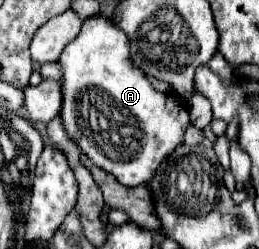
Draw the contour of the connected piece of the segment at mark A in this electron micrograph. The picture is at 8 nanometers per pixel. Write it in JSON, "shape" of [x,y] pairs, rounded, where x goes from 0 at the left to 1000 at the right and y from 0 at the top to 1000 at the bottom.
{"shape":[[[347,64],[317,88],[317,112],[286,169],[255,177],[247,209],[232,217],[224,265],[239,281],[232,482],[247,498],[255,538],[378,675],[440,699],[463,739],[564,739],[564,723],[595,707],[595,675],[610,675],[610,659],[649,627],[649,610],[703,578],[710,514],[734,498],[718,418],[703,418],[680,386],[625,378],[587,353],[556,289],[510,265],[494,145],[402,64]]]}

